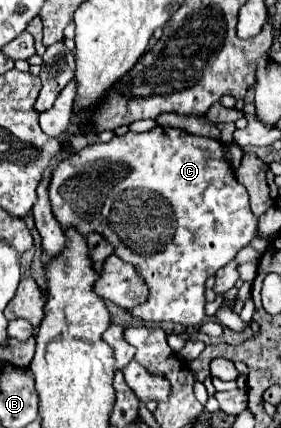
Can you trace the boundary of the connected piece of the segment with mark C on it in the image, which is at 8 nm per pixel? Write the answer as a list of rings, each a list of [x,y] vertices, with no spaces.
[[[156,126],[156,128],[142,132],[142,134],[126,132],[124,136],[114,136],[106,144],[94,142],[94,144],[86,146],[84,150],[76,152],[72,158],[62,160],[52,174],[50,202],[52,202],[52,212],[54,212],[56,220],[62,224],[62,228],[72,226],[84,236],[90,232],[98,232],[114,246],[114,254],[120,260],[134,264],[138,276],[142,276],[146,286],[148,286],[148,298],[146,298],[146,302],[142,302],[140,306],[134,306],[130,310],[132,316],[136,316],[140,320],[148,320],[148,322],[178,322],[182,326],[192,326],[192,328],[200,326],[206,318],[204,292],[206,292],[208,276],[214,276],[216,270],[220,270],[224,264],[234,260],[236,254],[256,238],[256,224],[258,224],[258,220],[252,214],[250,204],[248,204],[248,192],[246,192],[246,188],[242,188],[242,184],[238,184],[236,174],[224,156],[224,144],[220,140],[206,140],[204,136],[194,136],[194,134],[182,132],[180,128],[170,128],[170,126]]]

